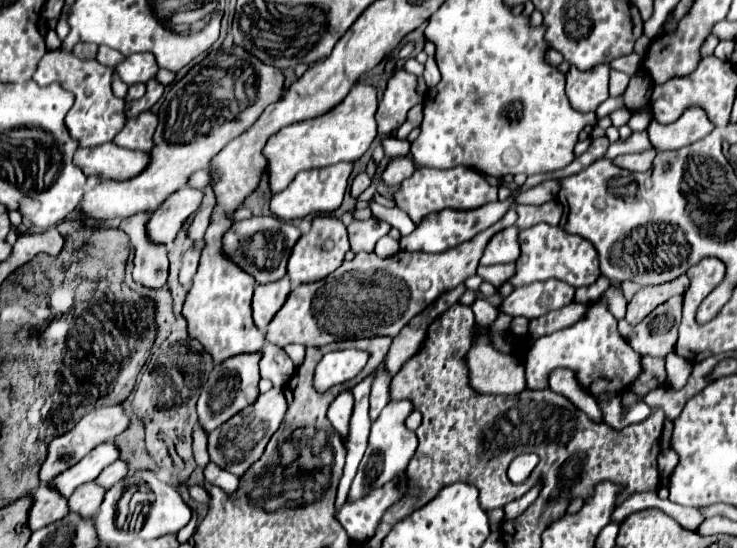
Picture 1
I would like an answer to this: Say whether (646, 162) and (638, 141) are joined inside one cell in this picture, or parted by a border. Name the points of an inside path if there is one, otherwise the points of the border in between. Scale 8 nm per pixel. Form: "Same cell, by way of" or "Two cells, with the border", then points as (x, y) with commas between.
Two cells, with the border (613, 159), (617, 158), (618, 156), (626, 154), (639, 154), (644, 150), (654, 148)

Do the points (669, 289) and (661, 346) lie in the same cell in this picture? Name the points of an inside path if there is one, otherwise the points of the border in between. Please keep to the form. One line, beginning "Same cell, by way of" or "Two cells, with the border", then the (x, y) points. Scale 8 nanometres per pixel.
Two cells, with the border (625, 319), (631, 325), (639, 324), (660, 304), (667, 302), (670, 298), (682, 296)

